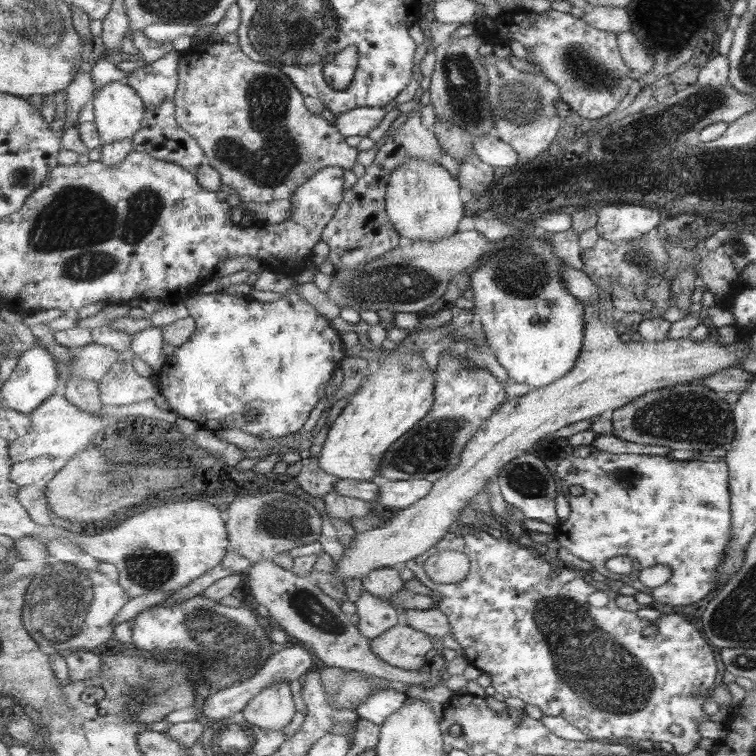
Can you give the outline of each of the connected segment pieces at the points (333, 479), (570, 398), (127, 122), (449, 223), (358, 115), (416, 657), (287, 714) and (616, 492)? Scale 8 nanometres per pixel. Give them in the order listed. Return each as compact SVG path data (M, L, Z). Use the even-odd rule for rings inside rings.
M304 455L301 459L301 472L295 476L297 485L300 485L303 491L313 494L313 496L322 496L333 490L333 486L339 482L339 477L329 474L319 465L320 456L309 457Z
M601 288L600 294L601 301L599 303L585 308L584 345L580 358L571 372L552 385L532 389L521 397L515 397L509 401L505 400L505 404L493 413L493 417L489 418L489 421L485 421L485 425L481 425L481 429L477 429L477 434L473 435L469 444L465 445L465 452L461 453L461 464L457 465L453 472L436 480L433 489L426 498L423 498L414 506L385 515L380 526L374 529L357 532L354 539L349 543L349 547L345 547L342 558L336 562L336 571L333 571L333 576L339 582L344 583L349 578L362 579L371 574L373 570L393 568L401 562L407 563L420 557L421 554L425 554L425 551L439 544L447 533L458 526L457 518L463 512L463 508L469 505L479 494L482 494L481 492L487 488L487 484L495 476L500 475L504 466L515 460L515 456L519 456L521 452L530 452L531 448L537 446L543 438L553 437L553 434L563 427L584 420L595 419L602 415L610 415L617 409L628 405L631 401L635 401L637 397L643 397L647 393L669 388L673 385L691 382L700 384L701 380L705 380L705 377L709 377L713 373L739 366L737 359L744 357L743 351L746 347L751 346L746 342L725 344L719 337L719 333L717 334L717 327L711 328L707 338L702 341L693 341L691 338L647 341L642 338L639 342L629 341L625 343L619 338L615 329L617 320L614 318L614 312L617 309L612 296Z
M122 82L105 85L94 94L94 123L103 144L134 139L144 124L144 99L132 86Z
M421 157L405 161L389 181L388 216L401 236L410 241L436 242L454 236L465 218L465 204L461 198L461 184L447 168L437 161Z
M363 107L357 108L336 116L335 125L341 134L347 138L357 136L367 136L370 130L375 130L383 118L385 118L384 108Z
M401 621L371 641L373 652L385 662L405 670L421 670L427 652L433 650L433 638Z
M277 681L273 685L269 685L264 692L259 692L252 700L250 700L247 707L242 711L245 720L259 726L268 732L275 732L287 727L293 716L295 716L297 708L295 708L295 698L291 694L291 684L289 681Z
M591 446L590 455L585 458L571 456L557 466L556 474L561 479L560 490L573 512L566 521L557 526L555 539L560 546L576 557L589 562L606 578L622 580L637 591L651 594L657 602L671 607L704 604L717 586L721 564L727 560L727 550L733 530L732 490L730 489L730 468L724 460L706 462L703 460L675 460L667 455L617 454ZM571 486L581 486L583 494L571 494ZM615 556L633 558L635 566L628 574L616 574L608 569L608 560ZM653 566L669 566L675 574L662 587L649 588L640 581L639 572Z

